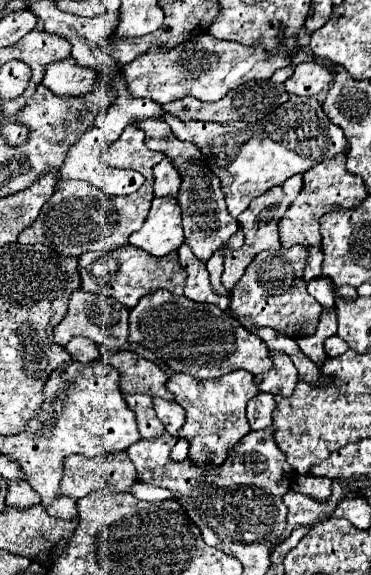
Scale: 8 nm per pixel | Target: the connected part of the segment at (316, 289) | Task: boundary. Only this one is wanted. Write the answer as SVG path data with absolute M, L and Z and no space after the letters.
M319 276L307 282L307 290L309 294L323 306L323 308L331 308L335 304L335 284L333 280Z

